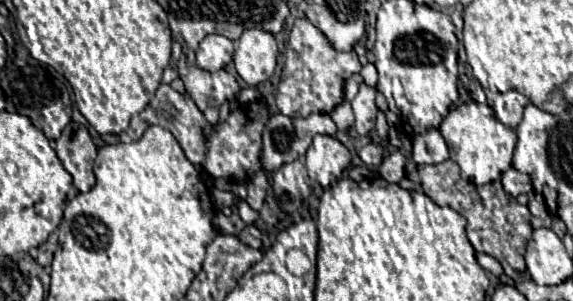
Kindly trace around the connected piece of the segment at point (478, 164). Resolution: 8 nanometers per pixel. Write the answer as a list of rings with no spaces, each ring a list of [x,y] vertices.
[[[476,101],[458,105],[452,109],[440,125],[440,133],[450,149],[450,159],[456,161],[462,169],[462,177],[474,185],[484,185],[490,181],[498,181],[502,173],[512,163],[512,153],[516,145],[516,131],[502,125],[492,107],[480,105]]]

